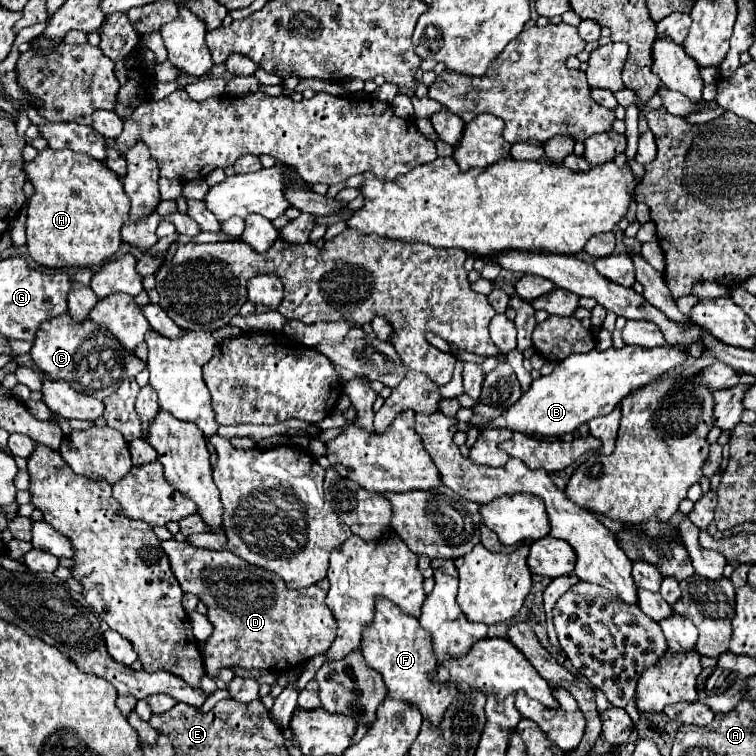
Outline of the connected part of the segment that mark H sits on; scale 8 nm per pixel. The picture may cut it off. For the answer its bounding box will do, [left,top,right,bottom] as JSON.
[24,150,130,268]

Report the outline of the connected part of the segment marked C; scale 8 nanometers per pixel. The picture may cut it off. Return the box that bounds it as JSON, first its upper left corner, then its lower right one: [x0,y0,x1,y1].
[30,314,146,400]

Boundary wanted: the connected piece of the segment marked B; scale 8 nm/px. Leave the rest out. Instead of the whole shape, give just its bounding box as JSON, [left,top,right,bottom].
[480,346,686,436]

